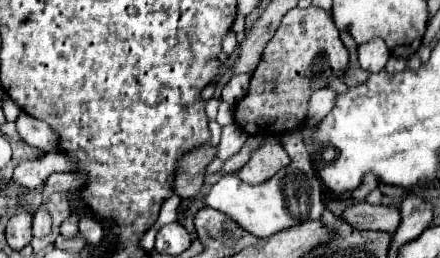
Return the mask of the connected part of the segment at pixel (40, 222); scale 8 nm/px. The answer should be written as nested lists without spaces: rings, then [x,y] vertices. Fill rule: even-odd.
[[[41,208],[37,214],[35,214],[35,220],[33,220],[33,236],[35,238],[43,238],[51,232],[51,216],[45,208]]]

